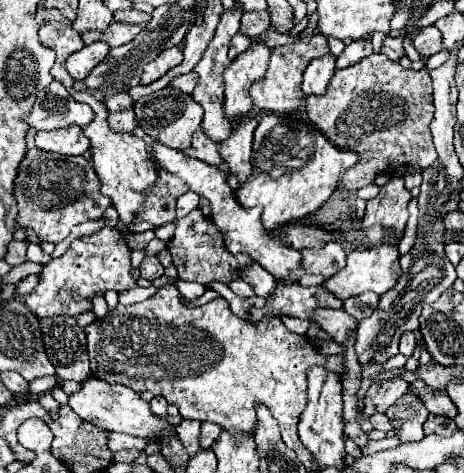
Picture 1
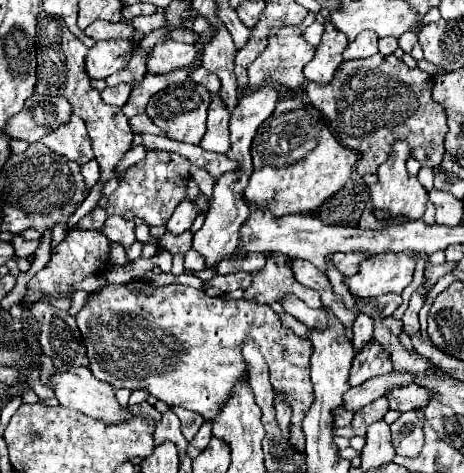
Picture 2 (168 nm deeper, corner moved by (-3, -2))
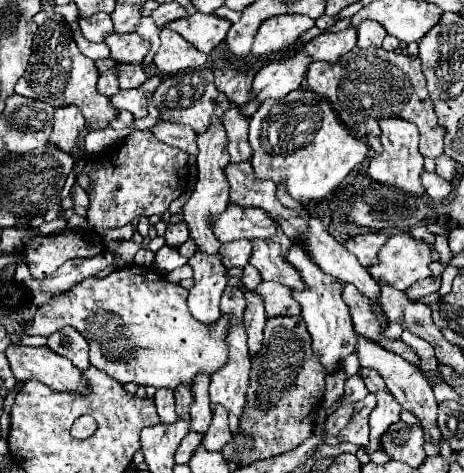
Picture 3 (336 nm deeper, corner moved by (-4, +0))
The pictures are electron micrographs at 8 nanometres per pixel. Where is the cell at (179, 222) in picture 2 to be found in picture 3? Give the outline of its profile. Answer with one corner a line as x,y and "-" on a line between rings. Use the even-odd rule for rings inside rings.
170,223
168,229
166,229
164,239
166,239
168,247
176,249
176,247
180,247
188,239
188,227
184,223

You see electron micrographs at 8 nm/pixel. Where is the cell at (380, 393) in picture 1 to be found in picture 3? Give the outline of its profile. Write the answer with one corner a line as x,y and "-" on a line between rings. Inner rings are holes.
372,393
368,397
364,397
362,401
354,403
352,419
338,433
338,443
354,443
358,447
366,447
368,445
368,433
370,433
368,417
370,417
370,411
374,409
374,405
376,405
376,395
372,395

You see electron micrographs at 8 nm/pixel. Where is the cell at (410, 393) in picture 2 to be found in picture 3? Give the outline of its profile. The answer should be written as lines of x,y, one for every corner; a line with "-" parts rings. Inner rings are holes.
360,367
358,373
360,373
360,377
362,377
362,381
364,381
364,385
368,387
370,393
376,393
376,391
380,391
380,389
388,389
388,387
384,385
380,373
376,373
374,369
364,369
364,367

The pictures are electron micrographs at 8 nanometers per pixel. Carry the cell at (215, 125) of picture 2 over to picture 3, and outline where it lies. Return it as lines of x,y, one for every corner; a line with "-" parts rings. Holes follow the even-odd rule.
216,121
216,125
210,125
208,131
204,131
202,135
198,135
198,181
194,187
194,193
190,197
190,201
184,205
184,223
188,225
190,237
196,241
196,247
204,253
216,253
220,249
220,241
214,237
210,225
208,225
208,217
222,213
226,209
226,205
230,203
228,193
230,193
230,185
226,181
224,169
230,163
228,161
228,153
224,153
224,141
226,141
226,131
222,127
222,123

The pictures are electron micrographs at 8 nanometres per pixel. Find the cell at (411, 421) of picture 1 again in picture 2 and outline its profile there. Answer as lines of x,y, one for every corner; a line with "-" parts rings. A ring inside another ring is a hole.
407,411
401,413
395,423
391,423
391,435
393,435
393,447
397,455
403,457
415,457
419,455
425,433
423,433
423,419
419,411

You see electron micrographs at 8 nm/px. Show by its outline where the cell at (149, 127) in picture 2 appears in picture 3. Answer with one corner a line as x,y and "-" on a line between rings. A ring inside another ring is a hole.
158,121
154,127
152,127
154,135
168,143
168,145
174,145
182,151
186,151
188,155
196,157
198,155
198,147
196,147
196,137
198,133
188,127
188,125
178,125
178,123
170,123
170,121

